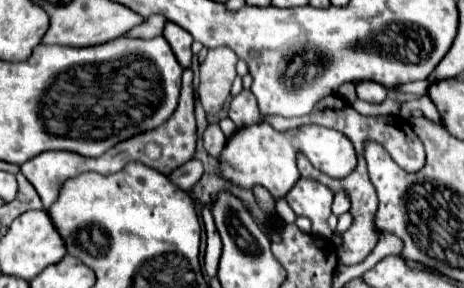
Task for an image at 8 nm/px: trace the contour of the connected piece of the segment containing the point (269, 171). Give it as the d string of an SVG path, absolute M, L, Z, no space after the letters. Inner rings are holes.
M256 124L238 130L236 136L228 140L220 156L220 172L226 180L244 188L262 184L270 190L270 194L274 194L274 198L280 198L300 178L296 164L297 154L304 154L314 168L318 168L322 174L328 174L330 178L346 178L348 174L352 174L352 170L356 170L358 162L352 142L338 130L324 126L302 126L296 130L278 132L270 124Z

